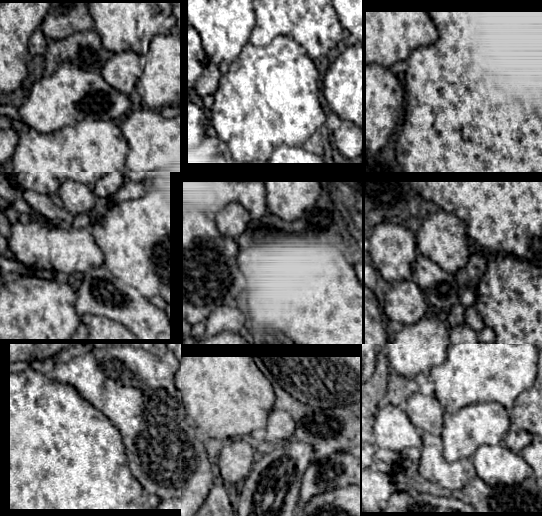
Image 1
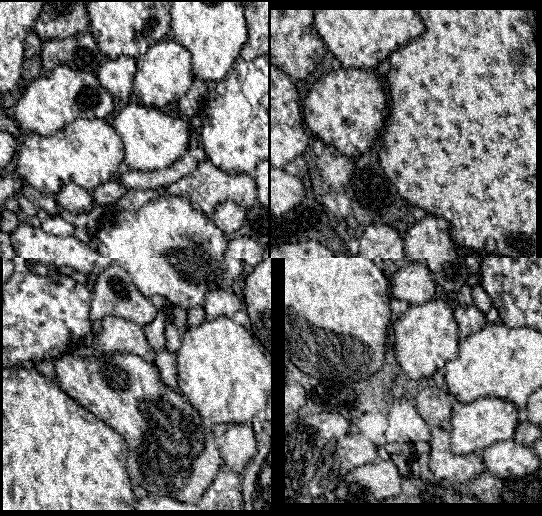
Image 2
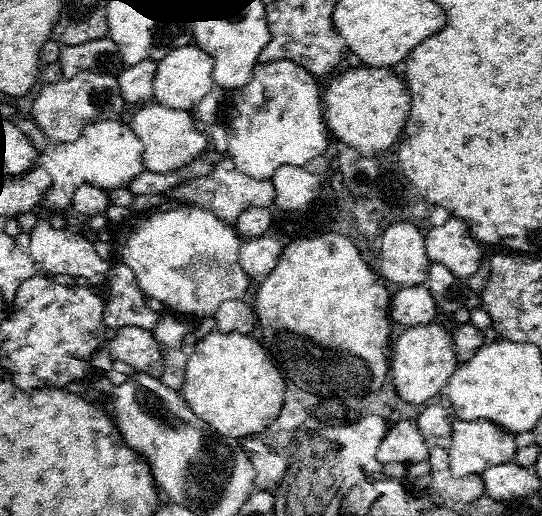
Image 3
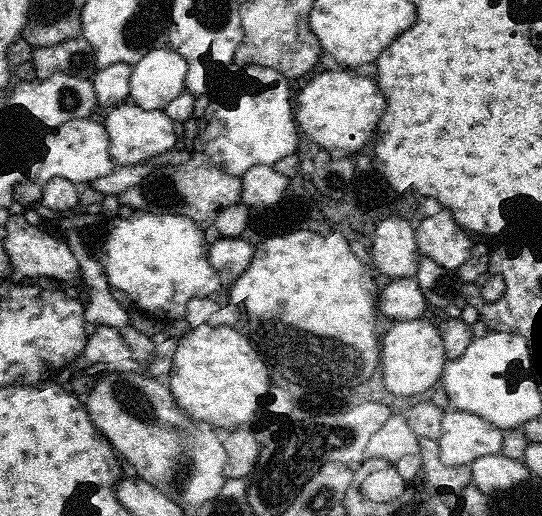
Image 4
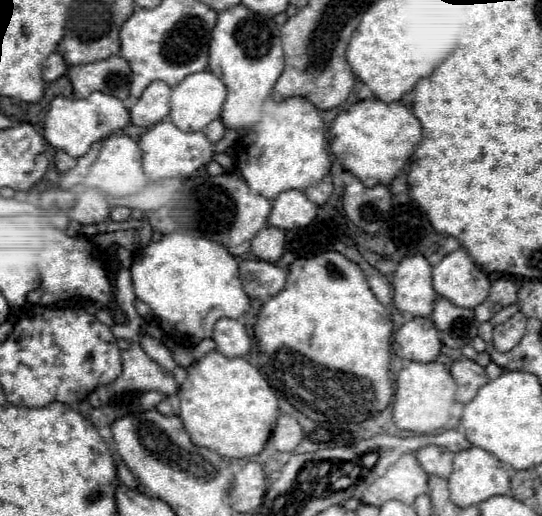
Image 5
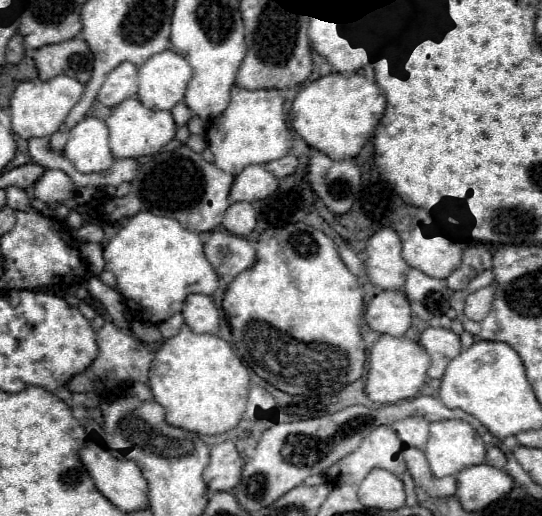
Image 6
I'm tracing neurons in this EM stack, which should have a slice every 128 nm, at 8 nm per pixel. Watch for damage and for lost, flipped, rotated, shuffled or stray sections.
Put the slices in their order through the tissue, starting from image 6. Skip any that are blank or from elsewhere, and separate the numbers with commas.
6, 5, 4, 3, 2, 1

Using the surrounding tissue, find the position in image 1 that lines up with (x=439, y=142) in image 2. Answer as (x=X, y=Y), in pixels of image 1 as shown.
(x=450, y=144)

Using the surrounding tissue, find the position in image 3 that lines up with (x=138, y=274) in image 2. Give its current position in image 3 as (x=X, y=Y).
(x=151, y=287)

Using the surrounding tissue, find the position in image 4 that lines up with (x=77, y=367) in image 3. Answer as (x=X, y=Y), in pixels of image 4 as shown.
(x=38, y=360)

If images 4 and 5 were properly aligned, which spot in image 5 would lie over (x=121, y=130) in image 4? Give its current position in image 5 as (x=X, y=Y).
(x=160, y=148)

